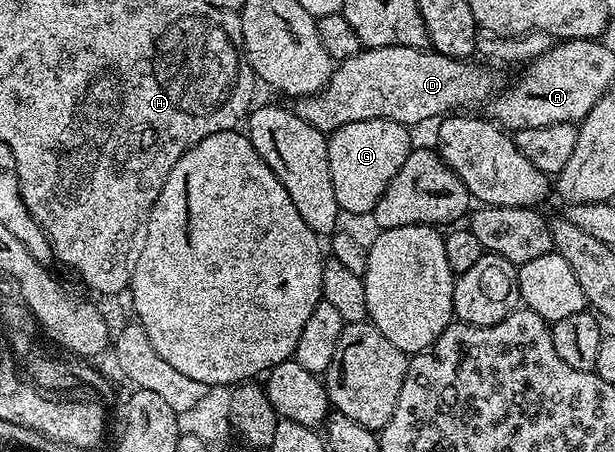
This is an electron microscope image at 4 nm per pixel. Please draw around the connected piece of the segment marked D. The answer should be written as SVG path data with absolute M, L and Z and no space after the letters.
M373 46L360 49L359 53L338 63L332 69L331 79L317 94L296 101L293 109L305 124L313 124L313 128L330 132L345 124L353 124L357 120L370 118L388 118L397 124L415 128L418 122L427 122L430 118L442 119L450 115L458 106L475 106L478 102L486 103L496 93L495 74L490 65L480 64L475 60L450 58L444 54L436 54L430 48L418 50L408 46Z

